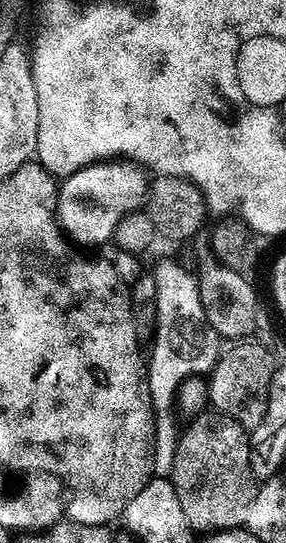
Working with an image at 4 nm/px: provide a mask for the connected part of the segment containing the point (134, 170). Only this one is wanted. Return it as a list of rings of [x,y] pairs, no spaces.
[[[122,158],[94,163],[67,175],[58,191],[57,216],[63,233],[77,245],[96,246],[115,237],[118,227],[131,214],[143,209],[150,196],[147,169],[137,161]]]

